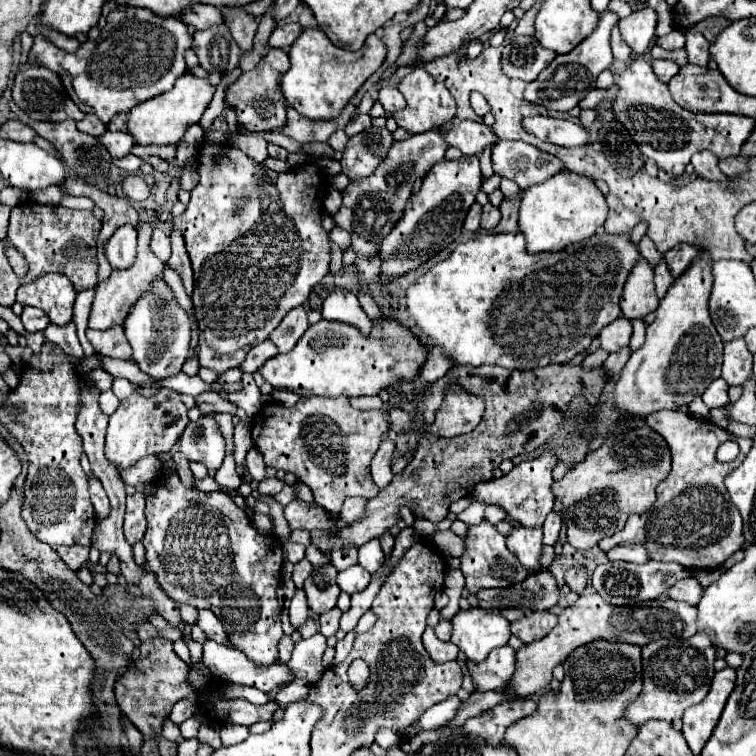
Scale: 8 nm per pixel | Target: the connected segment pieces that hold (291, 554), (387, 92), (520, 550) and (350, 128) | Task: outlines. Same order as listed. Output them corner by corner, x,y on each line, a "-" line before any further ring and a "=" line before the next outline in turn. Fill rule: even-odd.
291,543
291,545
285,545
283,547
283,557
285,561
289,563
299,563
303,557
305,557
305,547
303,545
297,545
297,543
=
381,87
381,91
379,91
379,103
389,113
395,113
395,111
399,111
399,109
403,109
407,105
405,97
401,95
401,91
397,87
=
515,525
513,533
507,537
507,547
519,559
527,573
543,571
541,565
541,529
527,529
523,525
=
355,115
355,117
347,123
345,133
347,133
349,137
353,137
353,135
357,135
357,133
369,129
369,127
371,127
371,115

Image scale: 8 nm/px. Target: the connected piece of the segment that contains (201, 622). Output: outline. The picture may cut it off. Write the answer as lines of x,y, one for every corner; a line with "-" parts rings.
199,609
197,625
205,631
205,635
207,635
209,639
213,639
213,641
217,641
217,643
221,643
221,645
229,645
221,621
219,621
209,609

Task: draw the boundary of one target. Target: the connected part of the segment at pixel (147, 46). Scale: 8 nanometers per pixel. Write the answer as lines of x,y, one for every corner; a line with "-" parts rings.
117,9
107,15
107,25
101,29
99,37
83,43
77,53
63,53
37,35
29,59
59,71
79,109
109,123
115,113
125,113
141,101
173,89
175,81
187,69
185,51
191,49
191,45
193,39
187,33
187,25
179,19
161,19
147,9

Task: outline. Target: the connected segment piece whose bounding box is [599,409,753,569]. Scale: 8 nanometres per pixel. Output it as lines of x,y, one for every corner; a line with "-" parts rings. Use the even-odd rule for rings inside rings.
677,409
651,413
647,417
647,425
661,433
671,447
671,473
657,485
657,503
653,505
653,509
643,515
629,515
629,521
617,535
599,541
599,549
607,553
609,549
619,545
639,543
651,553
655,561
675,561
687,569
717,569
735,551
739,551
745,541
739,509
731,503
723,479
729,471
739,467
739,463
749,453
753,439
727,435
727,431
717,427
715,423
695,419
689,413
-
727,439
737,441
741,453
735,461
719,463
715,459
715,451

